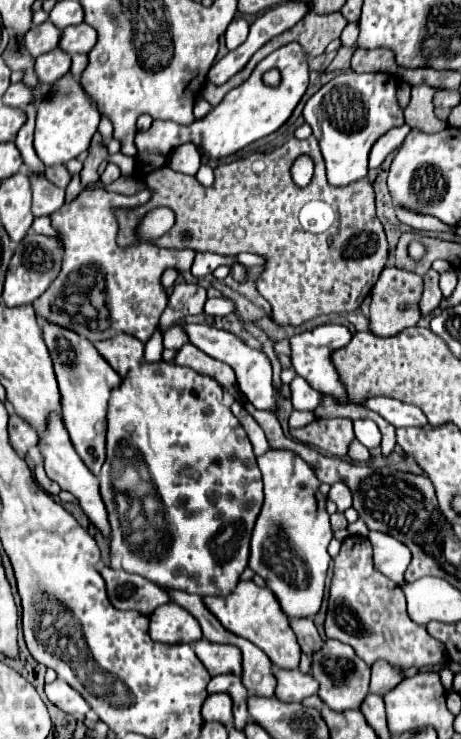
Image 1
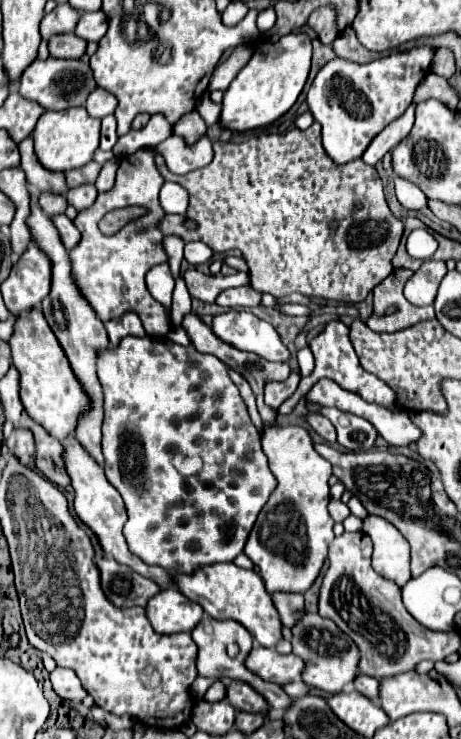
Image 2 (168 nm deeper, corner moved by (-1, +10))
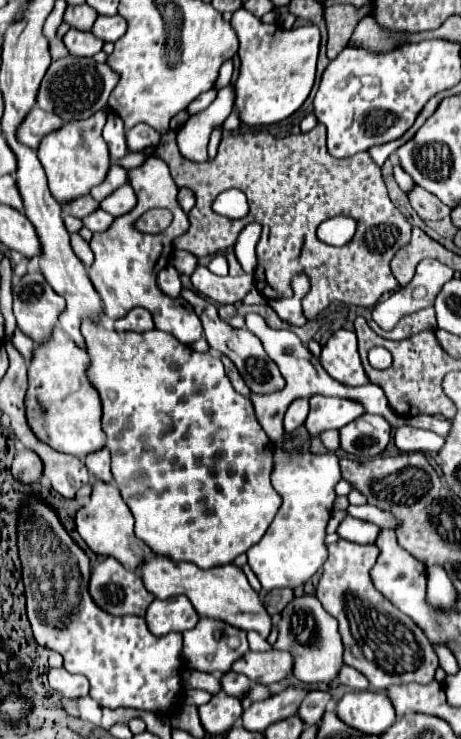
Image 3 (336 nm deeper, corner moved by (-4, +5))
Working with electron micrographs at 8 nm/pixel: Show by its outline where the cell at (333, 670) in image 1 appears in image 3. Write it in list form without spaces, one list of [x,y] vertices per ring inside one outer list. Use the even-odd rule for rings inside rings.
[[[295,597],[289,607],[285,607],[283,619],[279,623],[279,637],[273,645],[275,649],[285,649],[295,655],[293,673],[299,681],[313,685],[313,683],[331,683],[339,677],[341,667],[345,665],[343,653],[345,645],[339,635],[337,619],[331,617],[317,597]]]

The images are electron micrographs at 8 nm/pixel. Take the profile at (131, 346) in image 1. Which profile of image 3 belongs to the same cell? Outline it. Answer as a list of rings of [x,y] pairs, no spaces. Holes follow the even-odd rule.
[[[137,307],[133,311],[129,311],[125,317],[115,321],[115,331],[137,331],[137,333],[145,333],[153,329],[153,319],[149,315],[149,311]]]

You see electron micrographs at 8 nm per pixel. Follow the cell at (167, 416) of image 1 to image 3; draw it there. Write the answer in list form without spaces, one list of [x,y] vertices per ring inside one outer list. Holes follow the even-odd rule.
[[[89,319],[83,321],[81,331],[87,343],[87,353],[91,357],[89,381],[99,391],[101,403],[103,403],[103,431],[107,435],[107,449],[111,451],[113,483],[117,485],[123,501],[127,503],[127,507],[135,517],[135,535],[153,551],[153,555],[169,557],[173,561],[191,561],[199,569],[211,569],[211,567],[233,563],[235,557],[245,553],[251,545],[255,545],[263,537],[263,533],[267,531],[269,523],[273,521],[281,505],[281,497],[273,489],[269,479],[275,443],[267,439],[265,431],[257,423],[251,399],[245,399],[233,389],[233,385],[229,383],[229,377],[225,375],[223,363],[215,353],[197,353],[189,345],[177,343],[177,339],[173,339],[173,335],[169,333],[163,333],[157,329],[151,329],[147,333],[117,333]]]

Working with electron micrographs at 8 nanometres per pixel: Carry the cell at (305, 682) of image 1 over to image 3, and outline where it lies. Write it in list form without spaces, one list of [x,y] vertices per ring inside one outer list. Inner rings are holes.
[[[249,651],[237,663],[233,663],[235,673],[247,675],[253,683],[261,685],[271,685],[277,681],[283,681],[291,671],[293,671],[293,657],[289,651],[265,651],[265,653],[255,653]]]

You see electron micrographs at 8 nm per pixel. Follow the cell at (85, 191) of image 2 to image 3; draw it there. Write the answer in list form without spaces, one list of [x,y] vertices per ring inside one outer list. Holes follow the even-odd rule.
[[[97,207],[93,213],[89,213],[87,217],[81,219],[83,225],[91,231],[105,231],[109,227],[109,223],[113,221],[113,215],[109,215],[107,211],[103,211],[101,207]]]

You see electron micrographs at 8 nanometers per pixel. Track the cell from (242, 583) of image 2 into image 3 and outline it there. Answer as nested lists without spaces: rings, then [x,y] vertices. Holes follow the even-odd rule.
[[[151,557],[149,561],[145,561],[141,565],[141,579],[143,579],[147,591],[151,591],[157,599],[185,595],[201,617],[219,619],[219,621],[239,627],[243,631],[257,631],[263,639],[267,639],[273,629],[271,615],[267,613],[261,595],[249,585],[245,573],[239,567],[235,567],[233,563],[203,571],[189,561],[175,563],[171,559]]]

